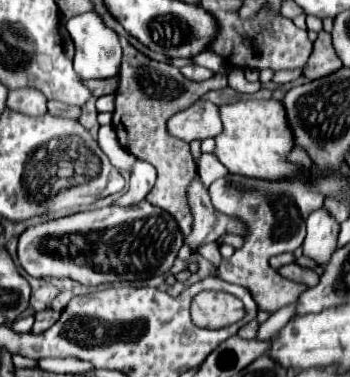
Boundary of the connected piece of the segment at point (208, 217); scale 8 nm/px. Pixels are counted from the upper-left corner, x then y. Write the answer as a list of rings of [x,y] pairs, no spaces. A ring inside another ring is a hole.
[[[196,176],[196,182],[188,186],[188,206],[192,210],[192,234],[184,240],[190,244],[192,252],[196,252],[196,246],[202,242],[216,242],[216,238],[224,232],[234,234],[234,224],[240,224],[216,212],[200,176]]]

